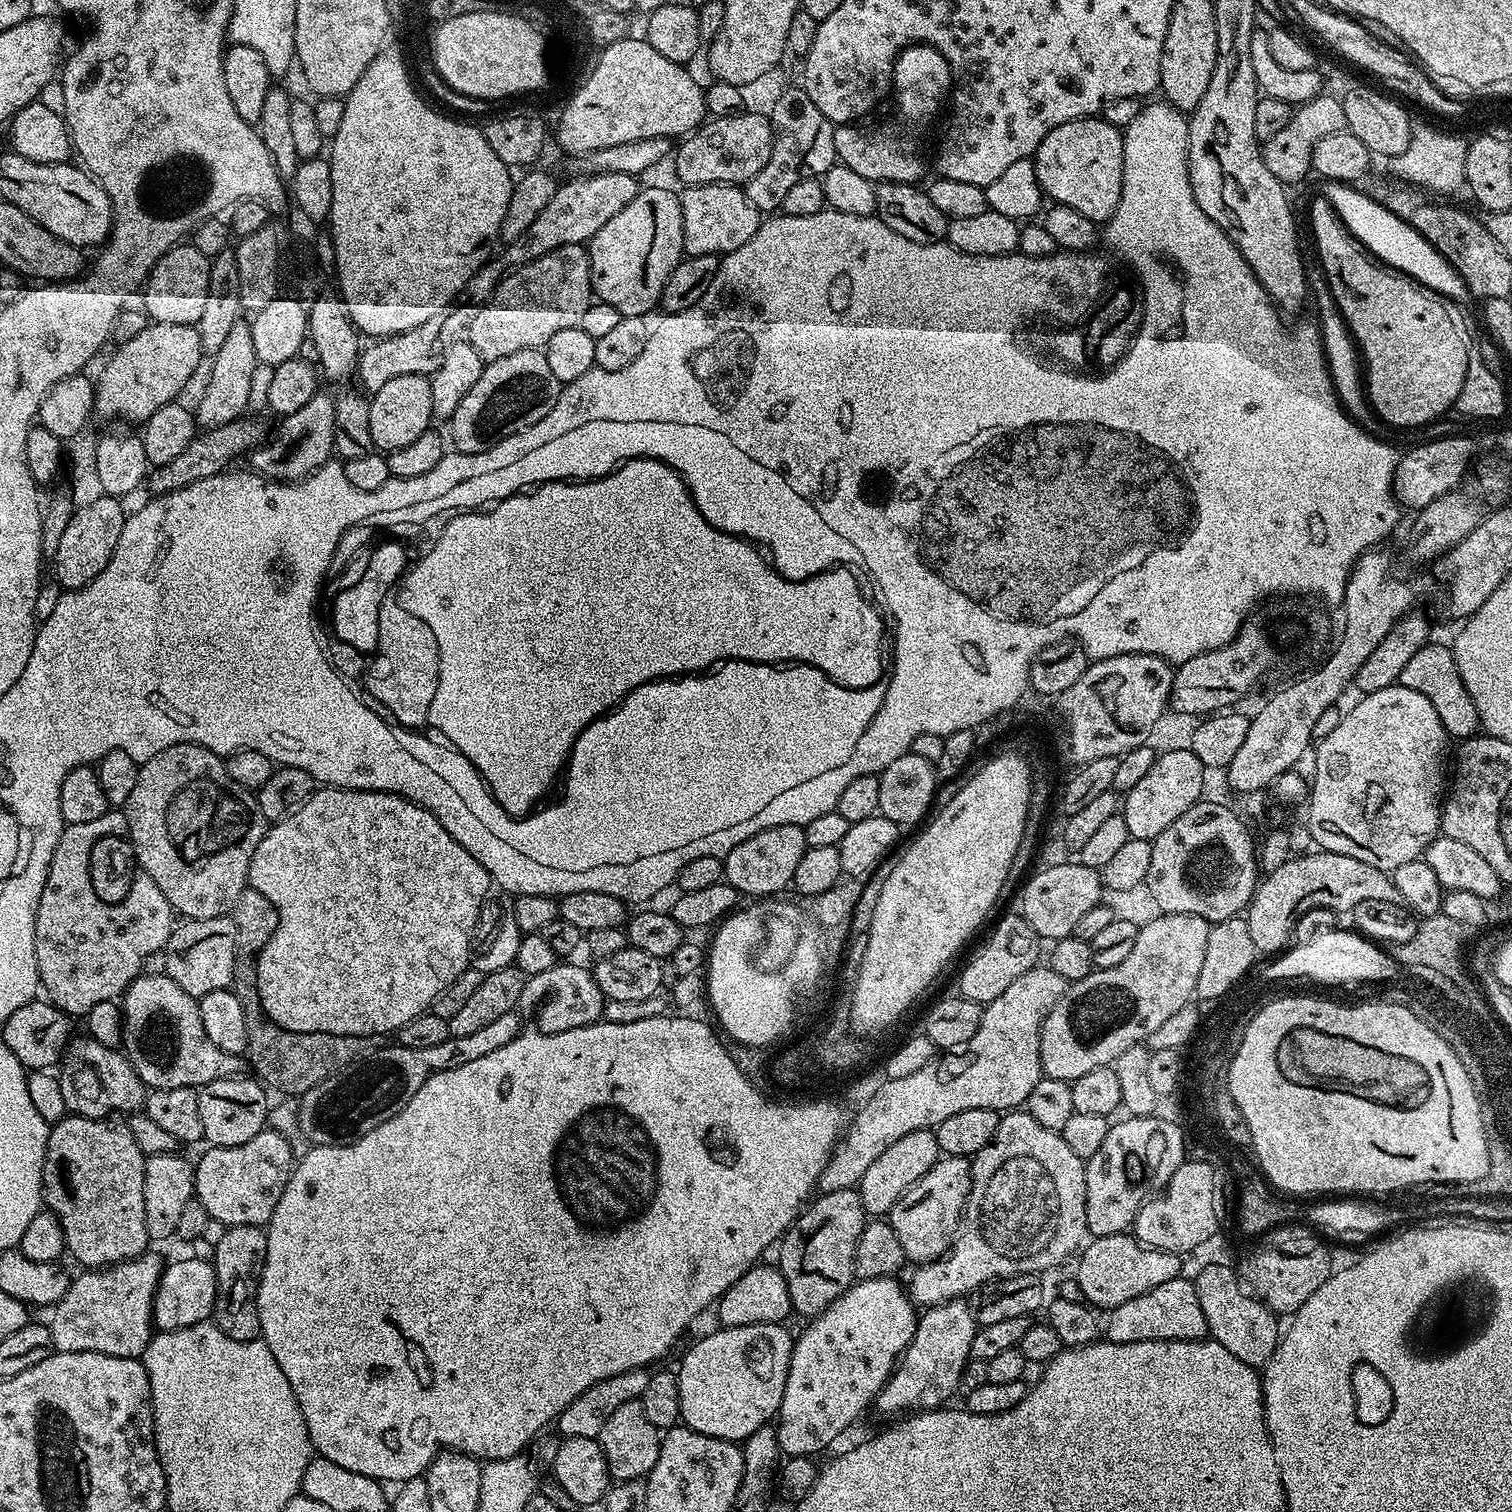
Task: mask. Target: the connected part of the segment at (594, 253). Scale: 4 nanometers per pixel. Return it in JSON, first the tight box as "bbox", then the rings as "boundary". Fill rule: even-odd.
{"bbox":[586,187,685,316],"boundary":[[[641,187],[640,193],[630,202],[630,206],[622,206],[598,234],[586,245],[590,258],[590,274],[595,299],[601,304],[614,306],[621,316],[649,315],[648,311],[660,303],[660,295],[680,261],[685,259],[684,231],[682,230],[682,206],[679,195],[668,188]]]}

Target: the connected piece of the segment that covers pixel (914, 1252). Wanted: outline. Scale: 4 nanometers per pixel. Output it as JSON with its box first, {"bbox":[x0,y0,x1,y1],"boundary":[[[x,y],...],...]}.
{"bbox":[887,1155,972,1265],"boundary":[[[941,1155],[934,1167],[914,1186],[907,1188],[898,1202],[887,1214],[887,1221],[894,1226],[898,1242],[913,1265],[929,1264],[938,1260],[952,1246],[960,1218],[964,1215],[964,1204],[972,1185],[972,1166],[967,1156]]]}

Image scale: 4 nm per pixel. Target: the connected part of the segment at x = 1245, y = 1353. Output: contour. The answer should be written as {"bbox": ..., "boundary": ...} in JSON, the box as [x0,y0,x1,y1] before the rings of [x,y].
{"bbox":[1194,1264,1260,1369],"boundary":[[[1228,1264],[1208,1266],[1202,1274],[1198,1274],[1194,1283],[1198,1294],[1198,1306],[1202,1306],[1202,1314],[1206,1318],[1208,1336],[1230,1350],[1230,1353],[1234,1354],[1239,1361],[1257,1369],[1260,1364],[1260,1361],[1258,1362],[1258,1358],[1260,1359],[1260,1303],[1256,1296],[1249,1294],[1237,1269]]]}

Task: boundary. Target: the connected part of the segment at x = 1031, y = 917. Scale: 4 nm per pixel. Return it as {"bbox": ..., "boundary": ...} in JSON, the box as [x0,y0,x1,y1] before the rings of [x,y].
{"bbox":[1019,864,1106,942],"boundary":[[[1052,864],[1036,872],[1024,884],[1020,892],[1019,915],[1035,930],[1037,936],[1048,942],[1055,942],[1072,935],[1074,925],[1094,906],[1105,899],[1106,889],[1101,873],[1084,864]]]}

